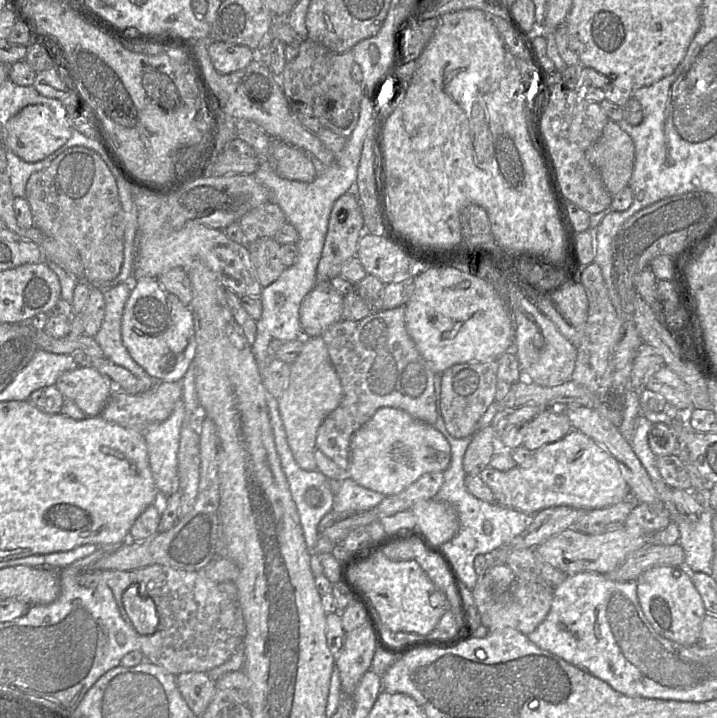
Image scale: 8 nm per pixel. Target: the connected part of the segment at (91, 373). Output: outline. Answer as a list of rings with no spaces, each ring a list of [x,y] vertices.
[[[92,366],[64,372],[55,385],[64,399],[73,401],[87,417],[100,416],[111,395],[108,383]]]

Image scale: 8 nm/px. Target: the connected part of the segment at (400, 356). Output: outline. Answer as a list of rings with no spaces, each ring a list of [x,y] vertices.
[[[399,306],[393,309],[388,310],[381,310],[374,314],[368,315],[360,320],[357,321],[350,321],[350,320],[342,320],[338,321],[331,326],[329,326],[325,332],[321,335],[323,340],[327,346],[328,354],[330,360],[332,362],[333,367],[340,379],[342,390],[343,390],[343,397],[340,404],[334,409],[321,423],[318,428],[317,435],[316,435],[316,442],[315,447],[316,449],[320,450],[325,456],[330,458],[334,461],[342,470],[346,471],[349,466],[349,450],[350,450],[350,438],[352,434],[359,429],[363,424],[365,424],[381,407],[394,407],[401,409],[411,415],[413,418],[420,420],[424,423],[429,425],[434,425],[437,419],[436,413],[436,404],[435,404],[435,393],[434,393],[434,376],[435,372],[432,370],[430,365],[426,362],[426,360],[422,357],[419,353],[418,349],[412,338],[409,336],[406,324],[405,324],[405,306]]]

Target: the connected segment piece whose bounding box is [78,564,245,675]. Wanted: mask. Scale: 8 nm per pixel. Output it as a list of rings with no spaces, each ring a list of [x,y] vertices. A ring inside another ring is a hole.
[[[154,564],[135,570],[95,570],[80,575],[78,582],[86,587],[105,583],[113,593],[121,617],[134,630],[144,660],[173,675],[207,672],[226,662],[238,645],[243,644],[245,623],[238,602],[221,591],[217,583],[201,575],[201,571]],[[132,585],[139,585],[138,588],[143,590],[142,595],[154,601],[158,625],[151,634],[139,634],[123,607],[123,592]]]

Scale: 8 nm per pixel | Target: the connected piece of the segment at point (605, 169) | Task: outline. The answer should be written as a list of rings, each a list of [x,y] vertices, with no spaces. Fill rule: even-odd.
[[[608,120],[599,139],[586,151],[586,158],[599,171],[611,196],[629,185],[634,157],[632,138],[612,120]]]

